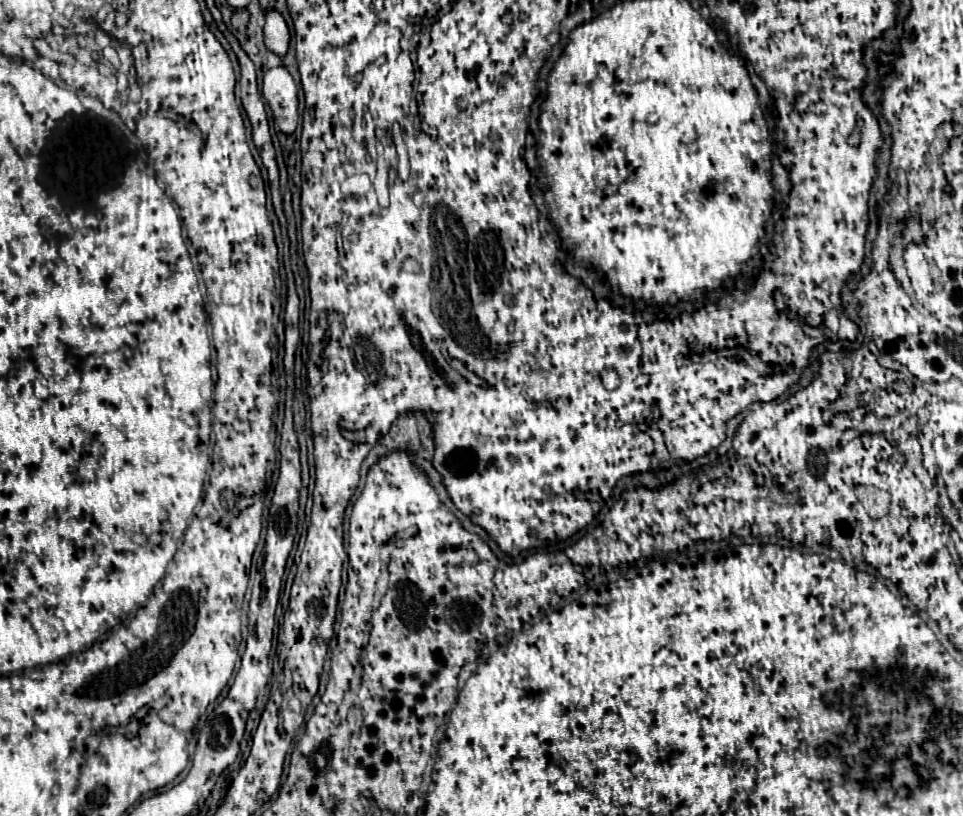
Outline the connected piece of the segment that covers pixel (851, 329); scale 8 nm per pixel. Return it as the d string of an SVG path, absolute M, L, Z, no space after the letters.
M840 314L840 330L838 330L838 338L844 340L856 340L858 334L858 326L854 322L850 322L844 314Z

